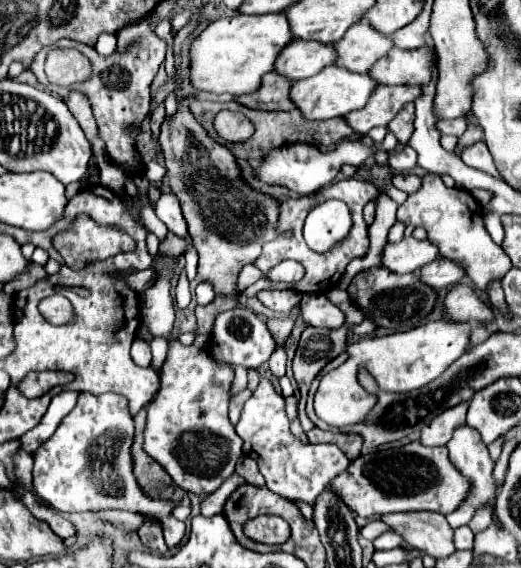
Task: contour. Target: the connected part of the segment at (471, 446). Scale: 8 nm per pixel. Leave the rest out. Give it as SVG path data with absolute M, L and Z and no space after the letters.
M462 425L462 427L458 427L458 429L454 431L454 437L450 439L450 443L448 443L446 447L450 449L450 461L452 461L452 463L456 465L456 469L458 469L464 477L468 477L468 481L470 481L470 491L468 491L468 497L464 499L464 505L460 505L460 509L456 509L454 513L446 515L448 523L452 525L452 529L456 529L456 527L460 527L460 525L466 525L466 523L476 515L476 509L480 509L480 507L484 507L484 505L488 505L488 507L492 509L492 519L498 523L496 513L494 513L496 495L498 495L498 483L496 483L496 479L494 479L494 475L492 475L494 461L490 459L486 445L480 441L480 435L478 435L474 429L470 429L468 425Z

